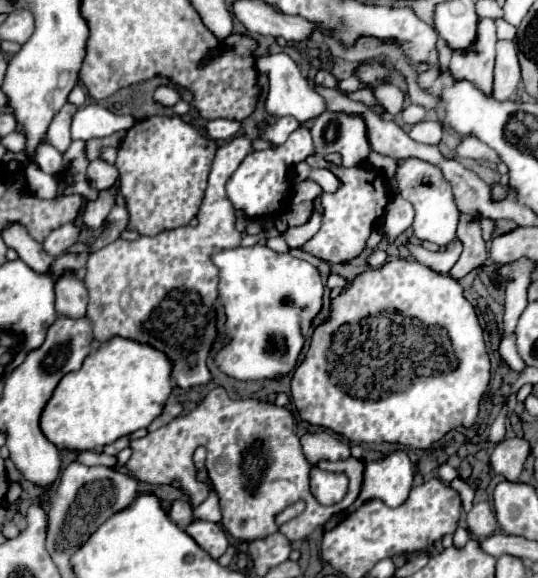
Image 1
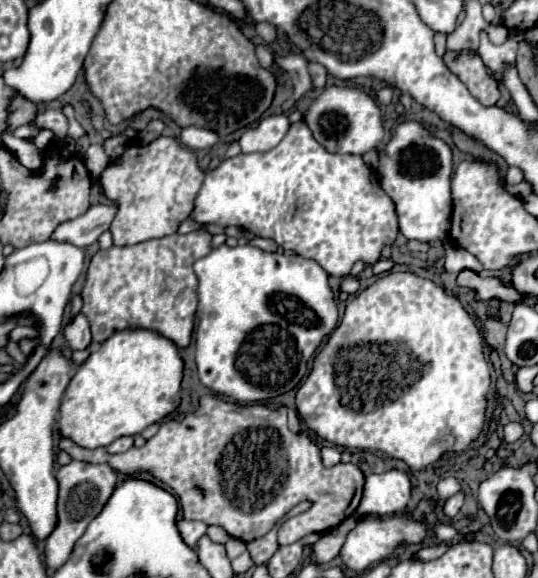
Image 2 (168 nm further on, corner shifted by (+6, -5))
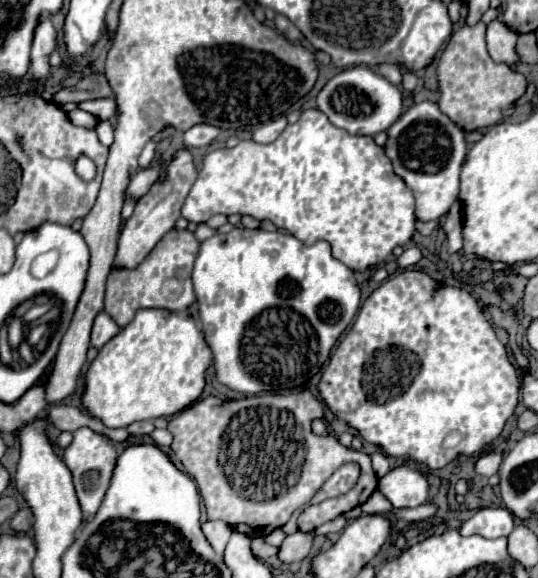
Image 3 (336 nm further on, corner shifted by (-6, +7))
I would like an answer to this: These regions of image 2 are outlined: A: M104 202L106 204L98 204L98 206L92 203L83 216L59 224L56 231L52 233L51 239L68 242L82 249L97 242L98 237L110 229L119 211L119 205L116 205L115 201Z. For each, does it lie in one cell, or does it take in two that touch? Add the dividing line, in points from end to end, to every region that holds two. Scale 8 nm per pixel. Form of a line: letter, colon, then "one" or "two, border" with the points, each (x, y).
A: one

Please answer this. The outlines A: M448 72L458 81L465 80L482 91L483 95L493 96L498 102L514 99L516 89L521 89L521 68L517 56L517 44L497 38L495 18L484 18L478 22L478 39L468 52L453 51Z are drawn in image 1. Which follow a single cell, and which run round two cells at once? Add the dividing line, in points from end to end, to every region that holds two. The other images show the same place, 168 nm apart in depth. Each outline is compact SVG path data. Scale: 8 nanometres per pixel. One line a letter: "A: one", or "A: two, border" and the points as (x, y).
A: two, border (498, 40), (495, 43), (494, 68), (492, 71), (493, 95)

